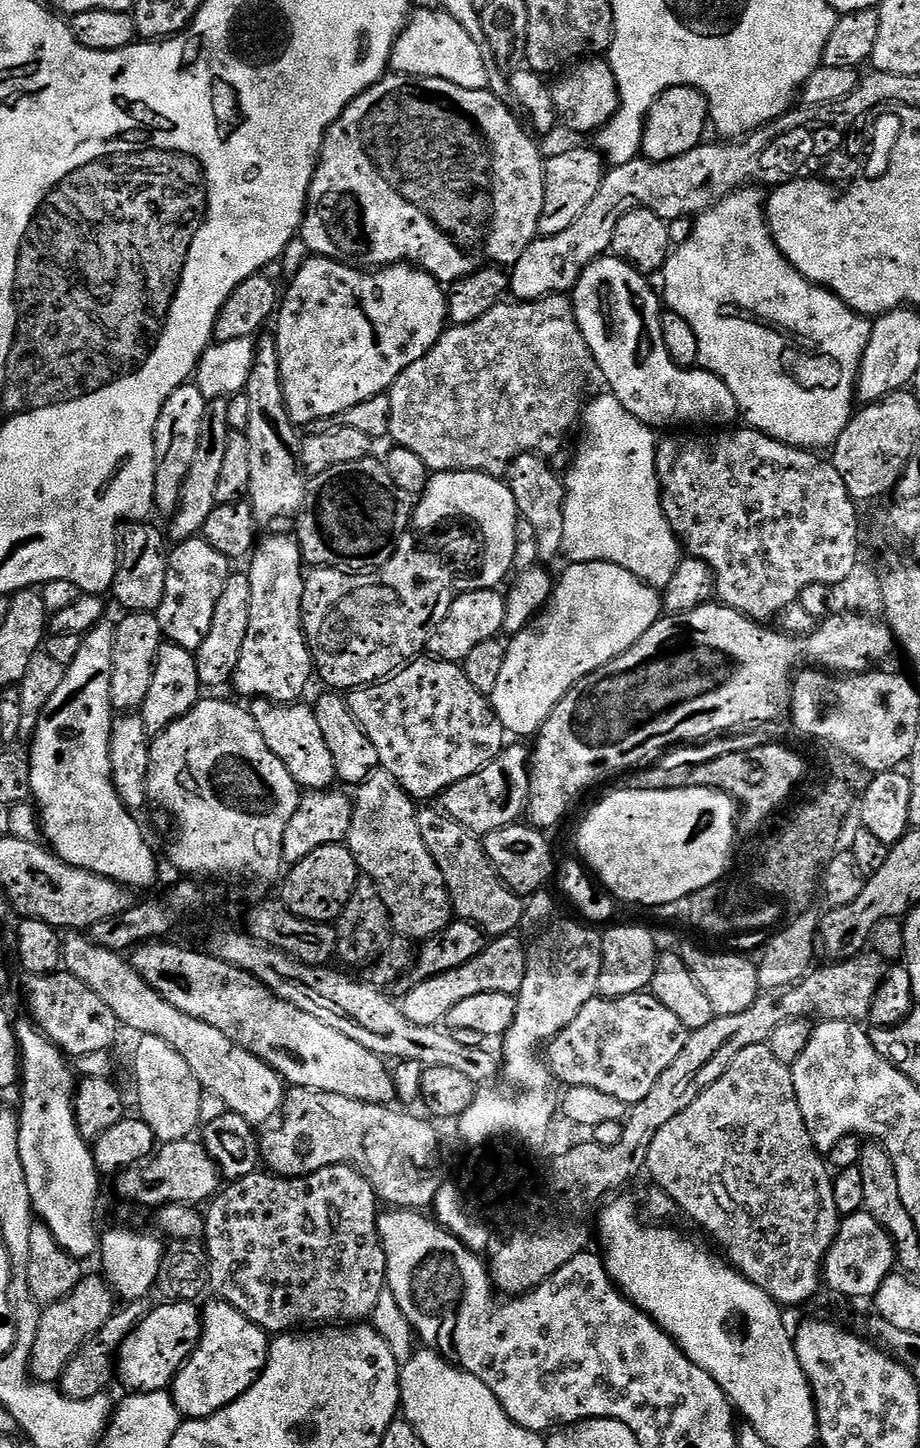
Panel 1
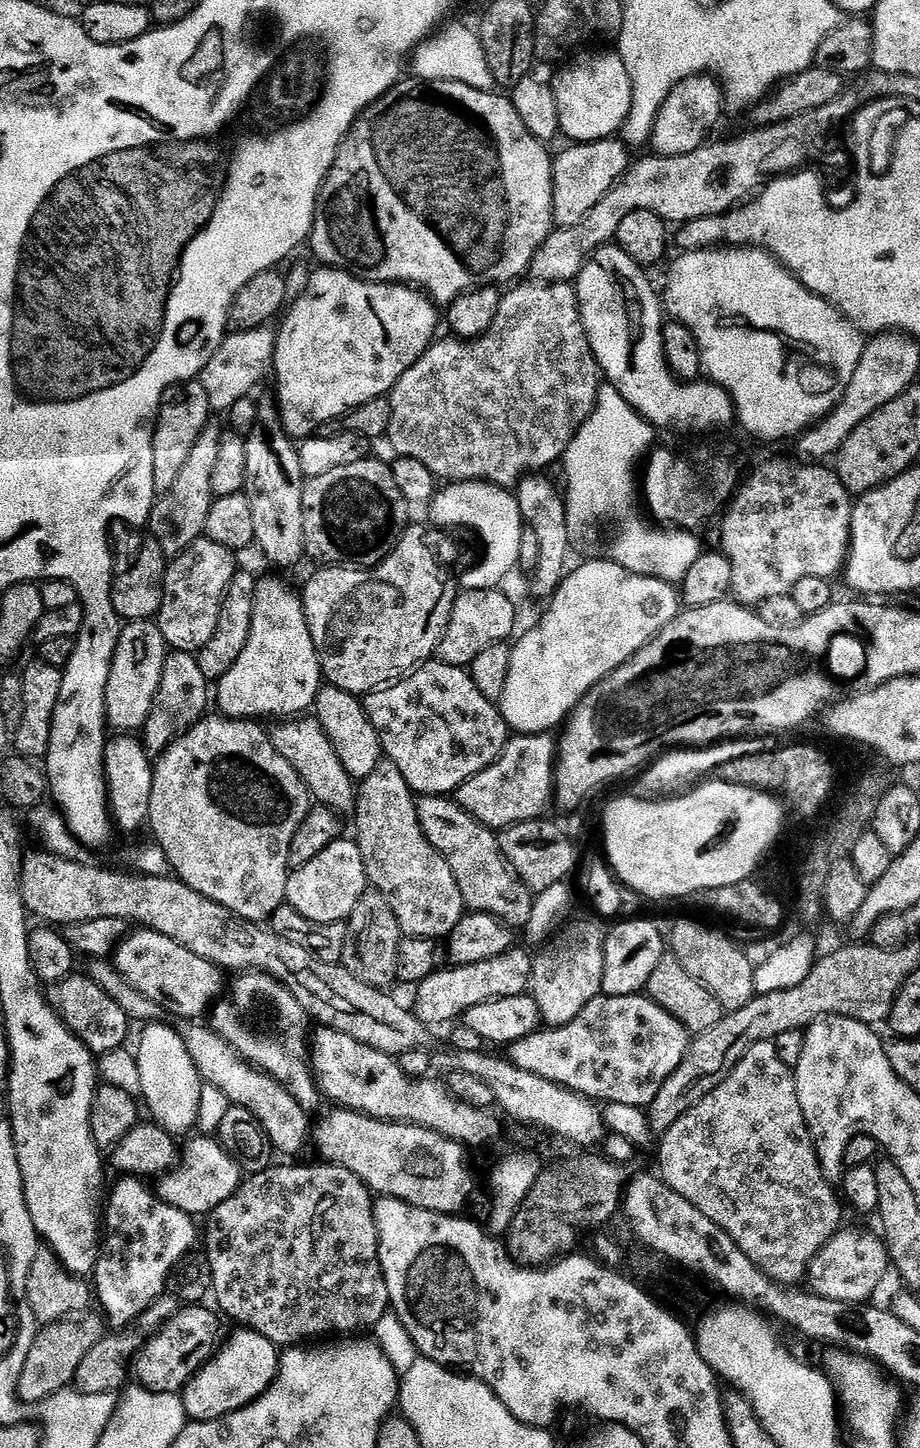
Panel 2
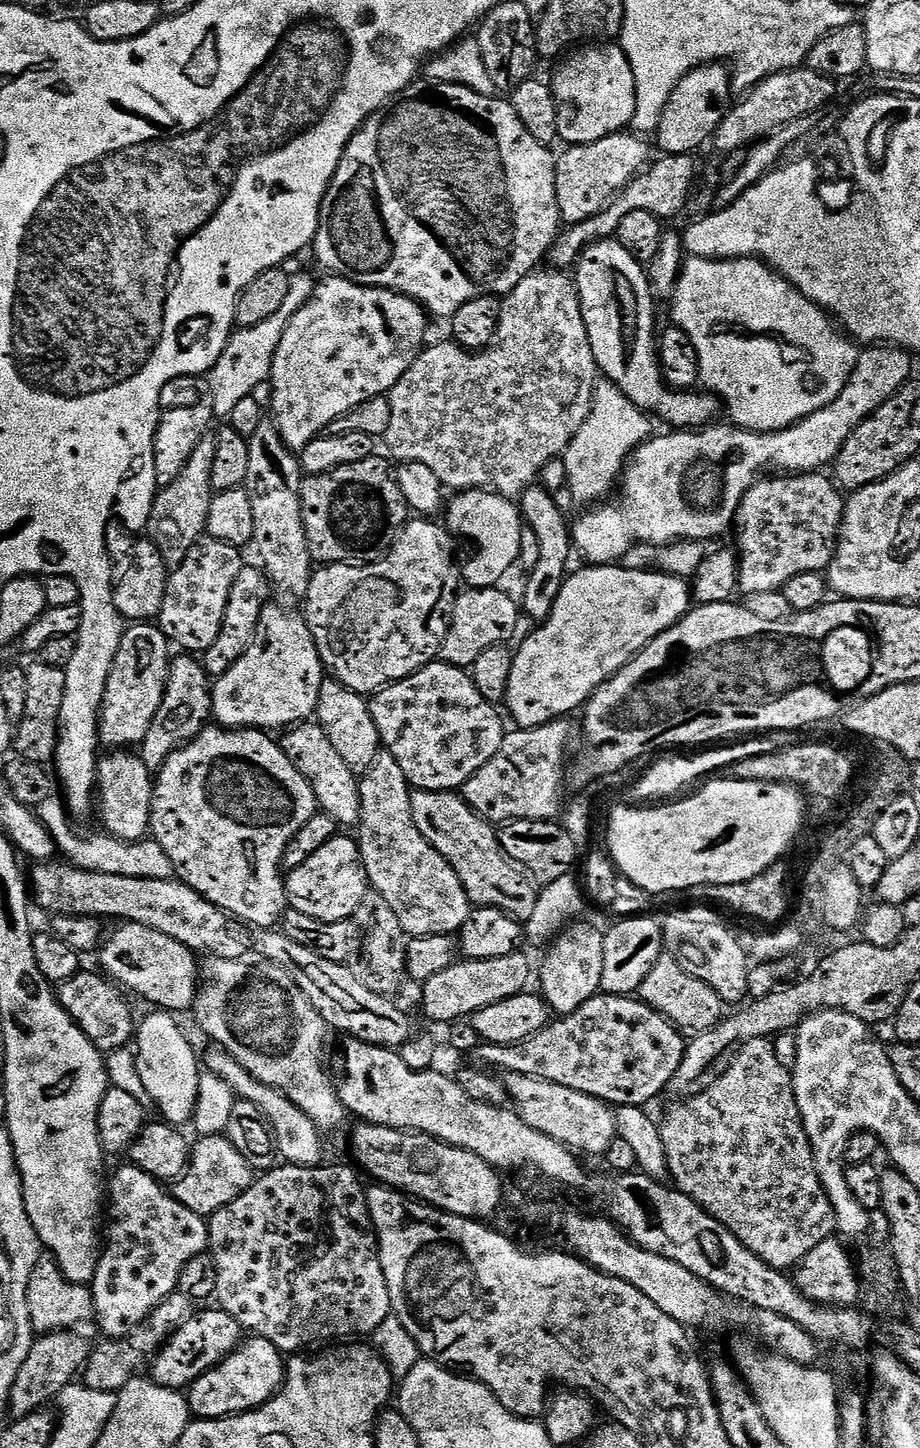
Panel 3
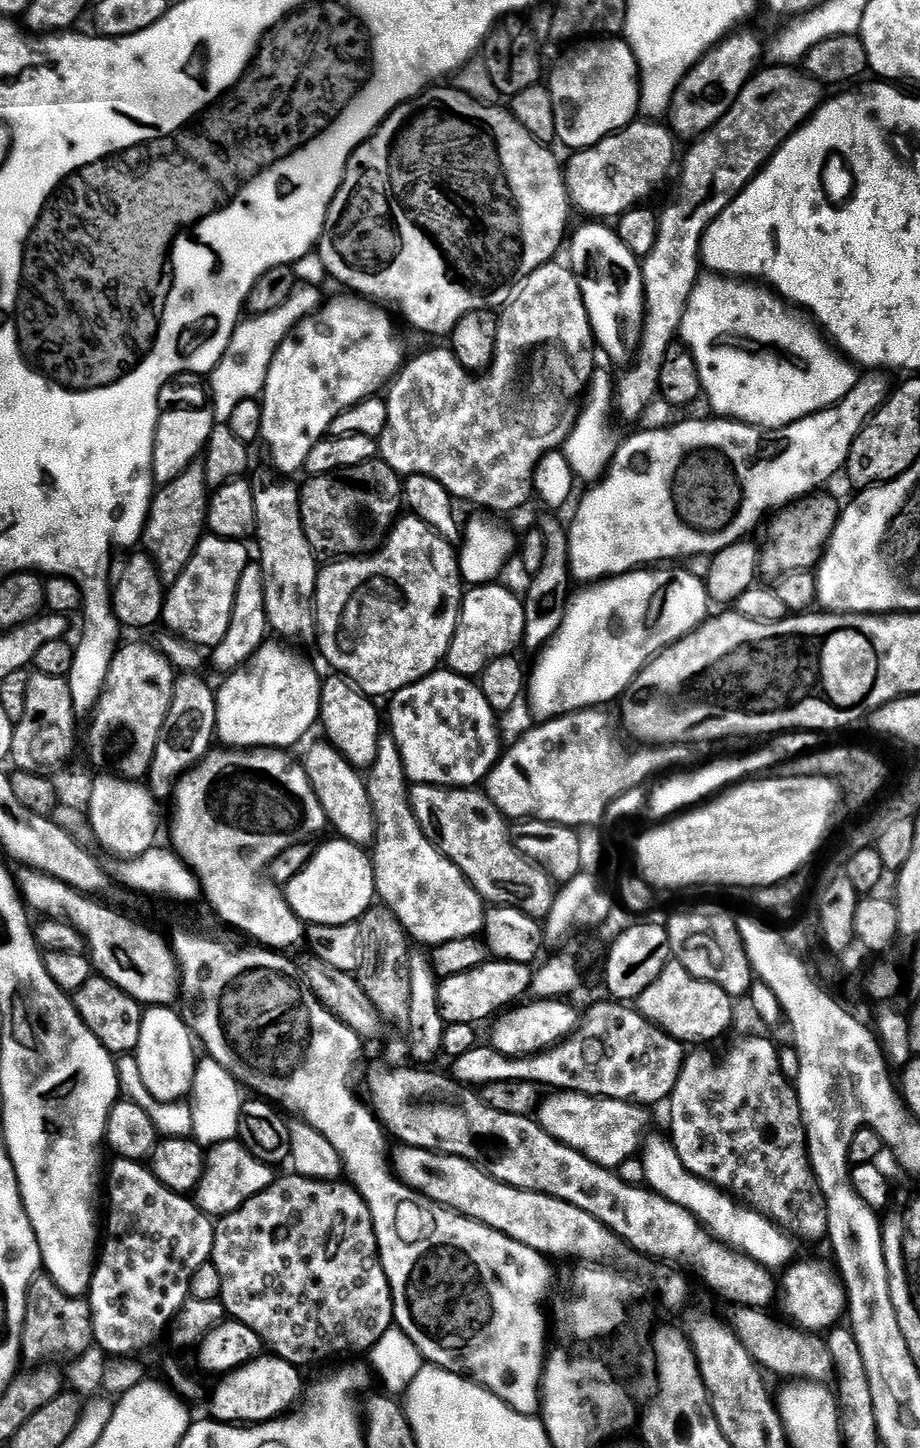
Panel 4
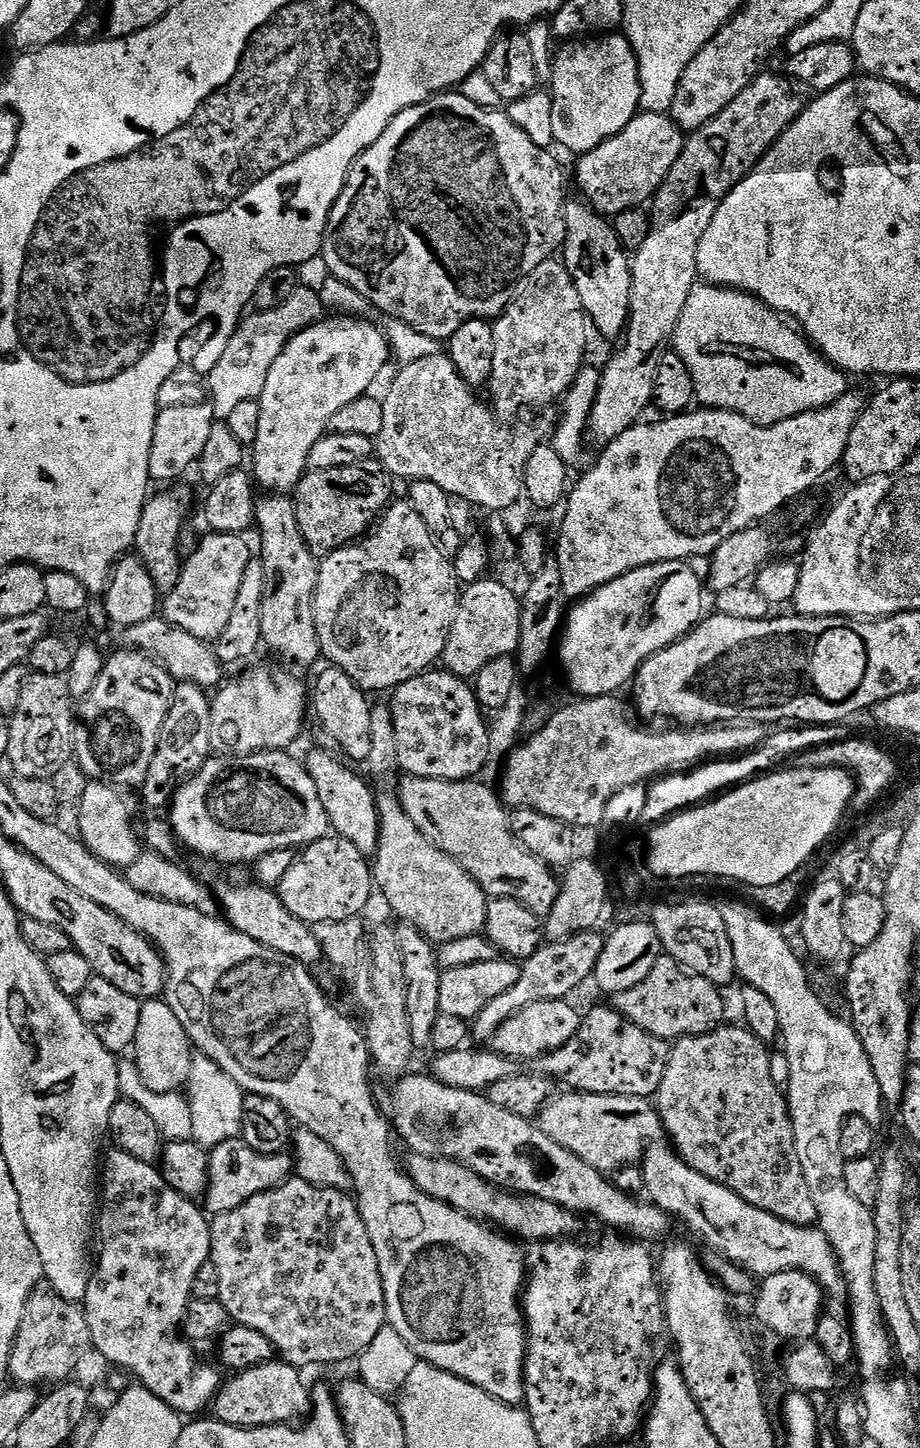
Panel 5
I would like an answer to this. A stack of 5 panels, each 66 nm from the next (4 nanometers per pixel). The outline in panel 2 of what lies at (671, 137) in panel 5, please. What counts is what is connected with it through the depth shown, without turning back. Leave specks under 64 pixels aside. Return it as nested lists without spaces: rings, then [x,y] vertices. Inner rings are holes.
[[[619,139],[595,140],[589,144],[573,143],[572,148],[552,161],[552,223],[556,228],[569,228],[582,222],[606,198],[606,194],[630,167],[629,149]]]

